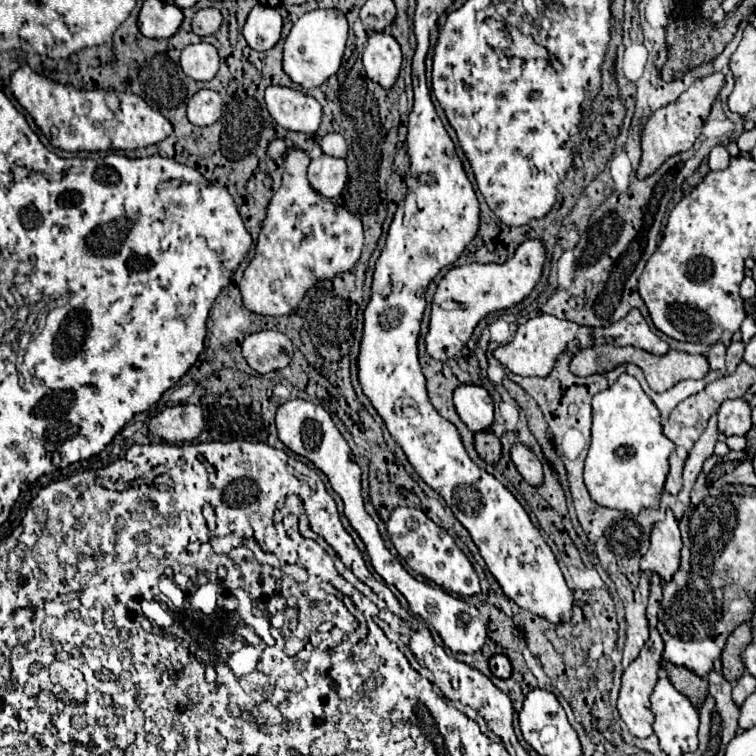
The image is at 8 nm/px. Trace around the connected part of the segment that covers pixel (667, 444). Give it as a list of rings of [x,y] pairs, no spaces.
[[[621,374],[611,388],[595,394],[591,404],[591,446],[585,458],[585,486],[591,498],[599,506],[629,514],[639,514],[645,508],[659,508],[659,496],[665,486],[669,456],[675,444],[661,432],[657,406],[629,374]]]

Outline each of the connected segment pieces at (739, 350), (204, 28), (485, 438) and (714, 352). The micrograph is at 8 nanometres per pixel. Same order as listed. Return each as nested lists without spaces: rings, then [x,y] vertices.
[[[731,342],[731,346],[727,348],[727,372],[729,374],[733,374],[737,364],[743,360],[743,352],[745,352],[743,342]]]
[[[203,8],[203,10],[199,10],[195,14],[191,26],[193,26],[193,32],[197,36],[205,38],[205,36],[215,34],[219,30],[221,22],[223,22],[223,16],[221,16],[221,12],[217,8]]]
[[[493,432],[475,434],[475,450],[487,464],[497,464],[501,458],[501,442]]]
[[[721,342],[711,346],[707,360],[709,360],[711,370],[725,370],[725,346]]]

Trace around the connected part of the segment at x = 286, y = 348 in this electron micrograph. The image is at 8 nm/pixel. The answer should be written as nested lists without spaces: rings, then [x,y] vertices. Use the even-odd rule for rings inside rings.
[[[261,330],[247,336],[241,348],[247,364],[259,374],[281,370],[293,358],[291,340],[275,330]]]

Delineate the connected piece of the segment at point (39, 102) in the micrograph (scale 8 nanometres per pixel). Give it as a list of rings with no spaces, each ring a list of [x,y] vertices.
[[[21,66],[11,76],[11,92],[17,102],[31,114],[37,128],[49,138],[51,146],[65,152],[109,152],[109,150],[141,150],[165,140],[173,126],[157,110],[149,108],[143,98],[117,92],[119,110],[111,112],[105,104],[103,90],[77,90],[73,86],[51,82],[35,74],[29,66]]]

